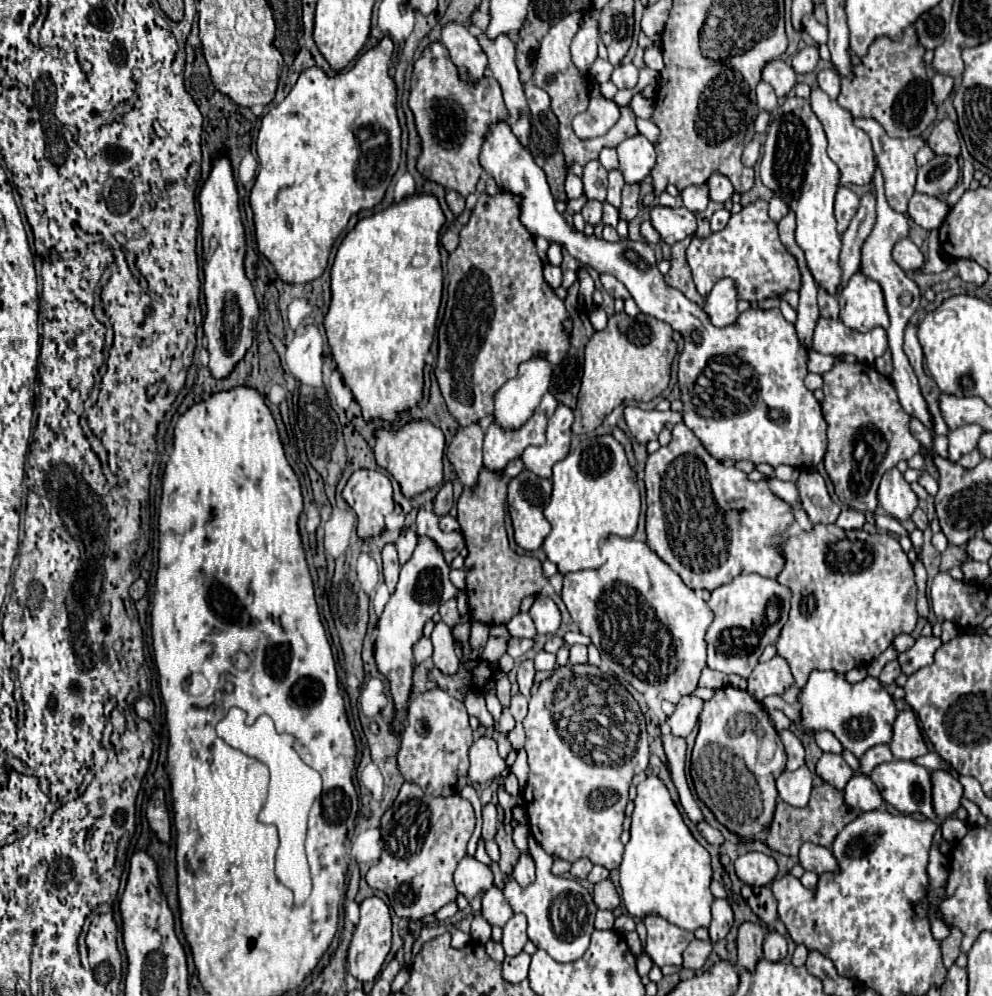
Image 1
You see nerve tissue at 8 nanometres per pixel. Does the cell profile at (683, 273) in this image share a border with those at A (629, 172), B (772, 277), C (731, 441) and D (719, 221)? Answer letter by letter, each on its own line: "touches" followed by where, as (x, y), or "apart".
A: apart
B: touches (691, 271)
C: touches (681, 292)
D: apart

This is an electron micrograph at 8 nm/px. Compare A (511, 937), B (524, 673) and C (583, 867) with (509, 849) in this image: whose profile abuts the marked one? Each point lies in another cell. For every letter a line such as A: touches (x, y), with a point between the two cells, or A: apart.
A: apart
B: apart
C: apart

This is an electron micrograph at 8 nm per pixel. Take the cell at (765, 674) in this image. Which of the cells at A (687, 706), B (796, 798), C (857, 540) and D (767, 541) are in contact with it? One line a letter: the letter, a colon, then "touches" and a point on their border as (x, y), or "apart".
A: apart
B: apart
C: touches (789, 666)
D: apart

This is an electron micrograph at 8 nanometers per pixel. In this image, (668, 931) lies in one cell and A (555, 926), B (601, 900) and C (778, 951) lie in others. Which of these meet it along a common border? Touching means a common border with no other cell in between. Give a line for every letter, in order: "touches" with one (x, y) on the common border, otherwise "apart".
A: apart
B: apart
C: apart

